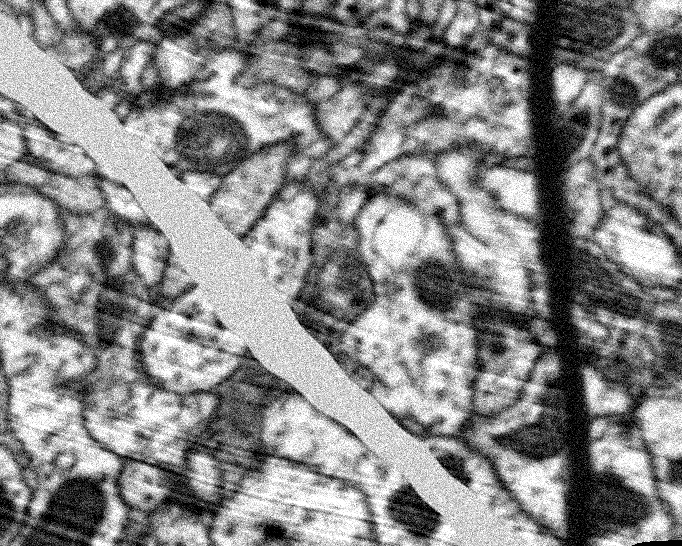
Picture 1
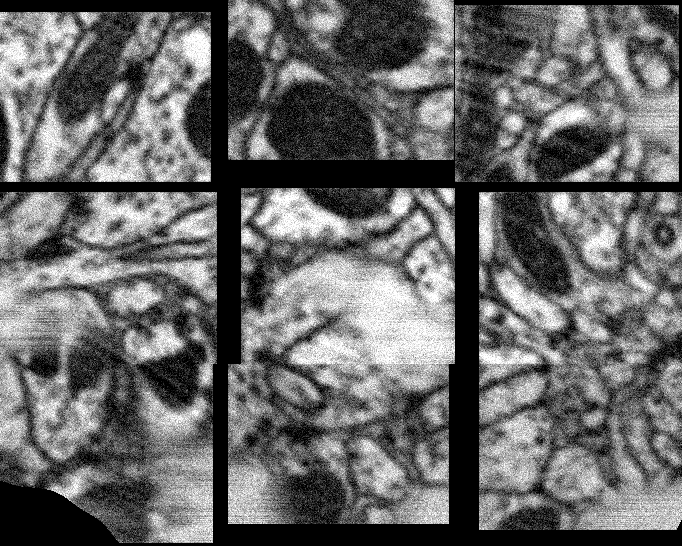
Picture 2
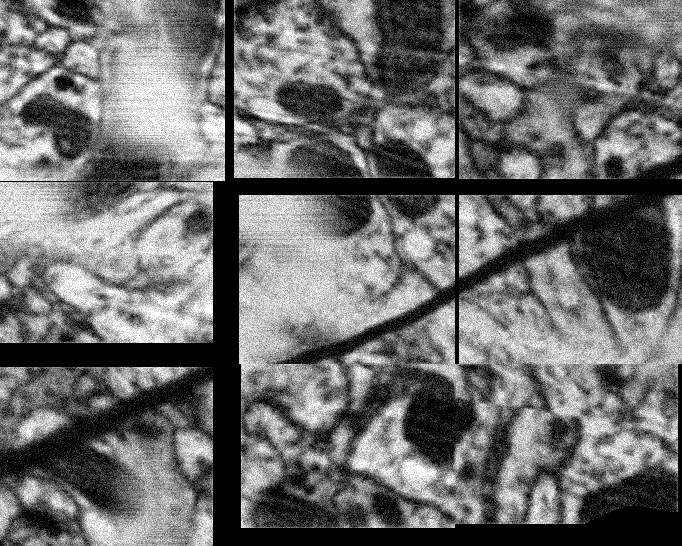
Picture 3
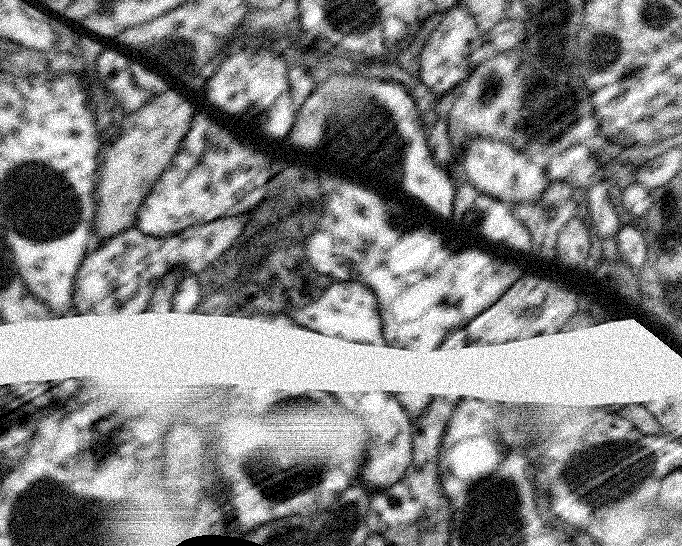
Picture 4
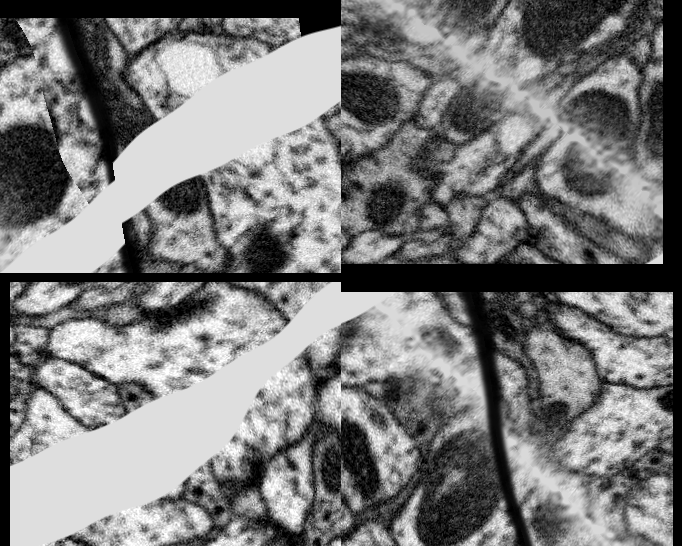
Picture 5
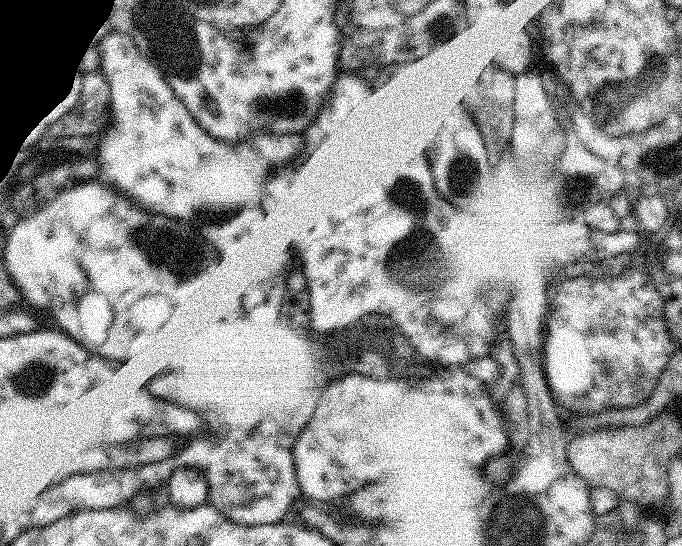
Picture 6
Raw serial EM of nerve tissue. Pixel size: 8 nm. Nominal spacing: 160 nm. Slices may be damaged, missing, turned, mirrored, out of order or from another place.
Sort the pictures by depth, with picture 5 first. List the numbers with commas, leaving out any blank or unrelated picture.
5, 2, 3, 4, 6, 1

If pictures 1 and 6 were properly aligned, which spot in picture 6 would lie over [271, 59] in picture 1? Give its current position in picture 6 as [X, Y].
[622, 545]

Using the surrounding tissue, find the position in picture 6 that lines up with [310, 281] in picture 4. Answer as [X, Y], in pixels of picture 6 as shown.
[305, 300]

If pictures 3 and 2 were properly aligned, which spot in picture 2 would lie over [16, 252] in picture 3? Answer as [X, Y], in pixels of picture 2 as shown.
[609, 345]

